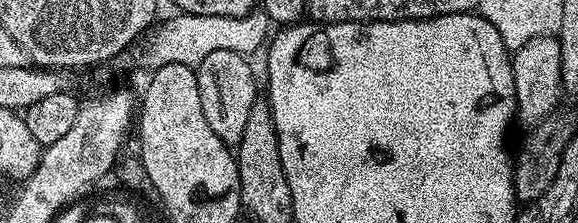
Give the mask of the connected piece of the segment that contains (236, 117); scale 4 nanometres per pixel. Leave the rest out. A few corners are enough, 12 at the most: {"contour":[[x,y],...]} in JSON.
{"contour":[[216,50],[195,67],[207,126],[243,138],[257,80],[244,55]]}

